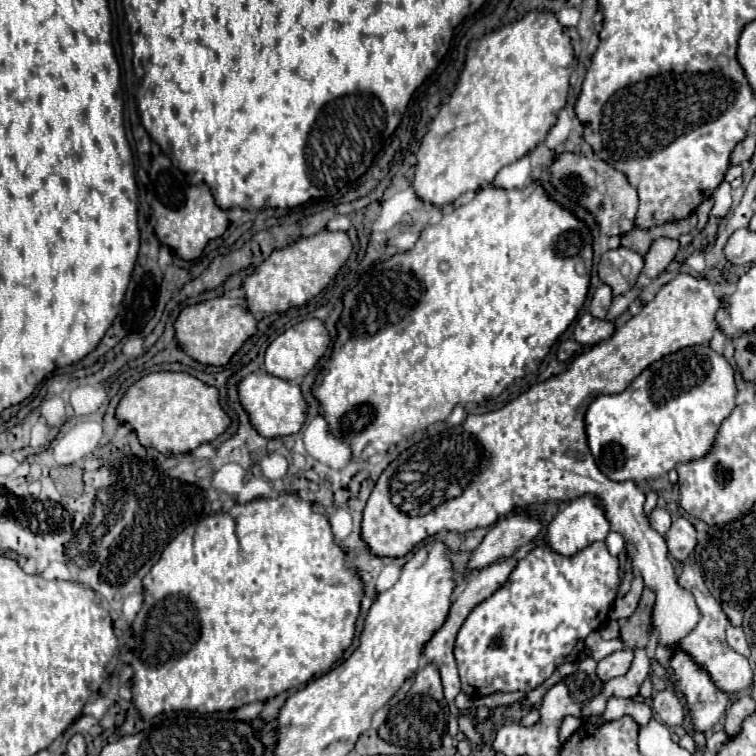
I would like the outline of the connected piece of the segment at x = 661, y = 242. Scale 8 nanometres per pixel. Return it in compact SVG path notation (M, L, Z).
M659 238L651 244L649 252L645 254L645 266L643 266L643 274L649 278L657 278L667 264L675 258L679 250L679 242L671 240L671 238Z

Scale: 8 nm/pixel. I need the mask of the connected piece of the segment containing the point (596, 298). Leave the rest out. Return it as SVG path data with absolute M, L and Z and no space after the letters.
M599 286L591 298L591 306L589 306L589 312L595 316L595 318L605 318L609 306L611 306L611 288L609 286Z

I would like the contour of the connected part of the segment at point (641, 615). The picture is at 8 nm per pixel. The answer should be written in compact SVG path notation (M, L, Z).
M645 588L637 606L637 612L629 616L625 622L621 622L621 634L619 638L623 640L625 646L629 648L645 648L651 636L651 608L655 604L655 594Z

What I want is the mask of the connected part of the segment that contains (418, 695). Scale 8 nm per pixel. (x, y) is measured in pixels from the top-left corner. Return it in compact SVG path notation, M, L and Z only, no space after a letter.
M427 664L425 668L415 672L413 686L405 694L405 698L393 706L387 714L387 720L383 726L379 726L379 738L401 748L413 748L413 750L437 750L441 748L441 738L447 728L447 716L449 706L443 696L443 686L439 678L439 670L435 664Z

